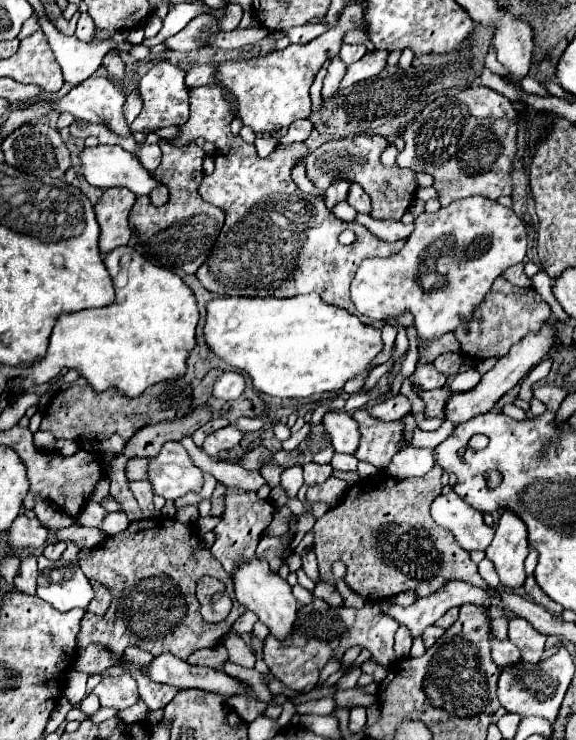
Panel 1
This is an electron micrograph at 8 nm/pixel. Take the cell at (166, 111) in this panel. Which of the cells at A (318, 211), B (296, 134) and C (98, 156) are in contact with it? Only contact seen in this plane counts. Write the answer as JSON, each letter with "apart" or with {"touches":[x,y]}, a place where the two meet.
{"A":{"touches":[189,109]},"B":"apart","C":"apart"}

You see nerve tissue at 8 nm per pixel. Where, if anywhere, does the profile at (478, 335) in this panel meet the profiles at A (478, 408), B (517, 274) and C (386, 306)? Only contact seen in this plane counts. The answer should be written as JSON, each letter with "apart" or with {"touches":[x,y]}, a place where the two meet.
{"A":{"touches":[525,336]},"B":{"touches":[514,284]},"C":{"touches":[478,305]}}

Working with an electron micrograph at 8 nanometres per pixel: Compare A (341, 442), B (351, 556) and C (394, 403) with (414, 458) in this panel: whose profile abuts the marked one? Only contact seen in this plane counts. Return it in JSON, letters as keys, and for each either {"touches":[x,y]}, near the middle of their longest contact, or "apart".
{"A":"apart","B":{"touches":[408,477]},"C":"apart"}

